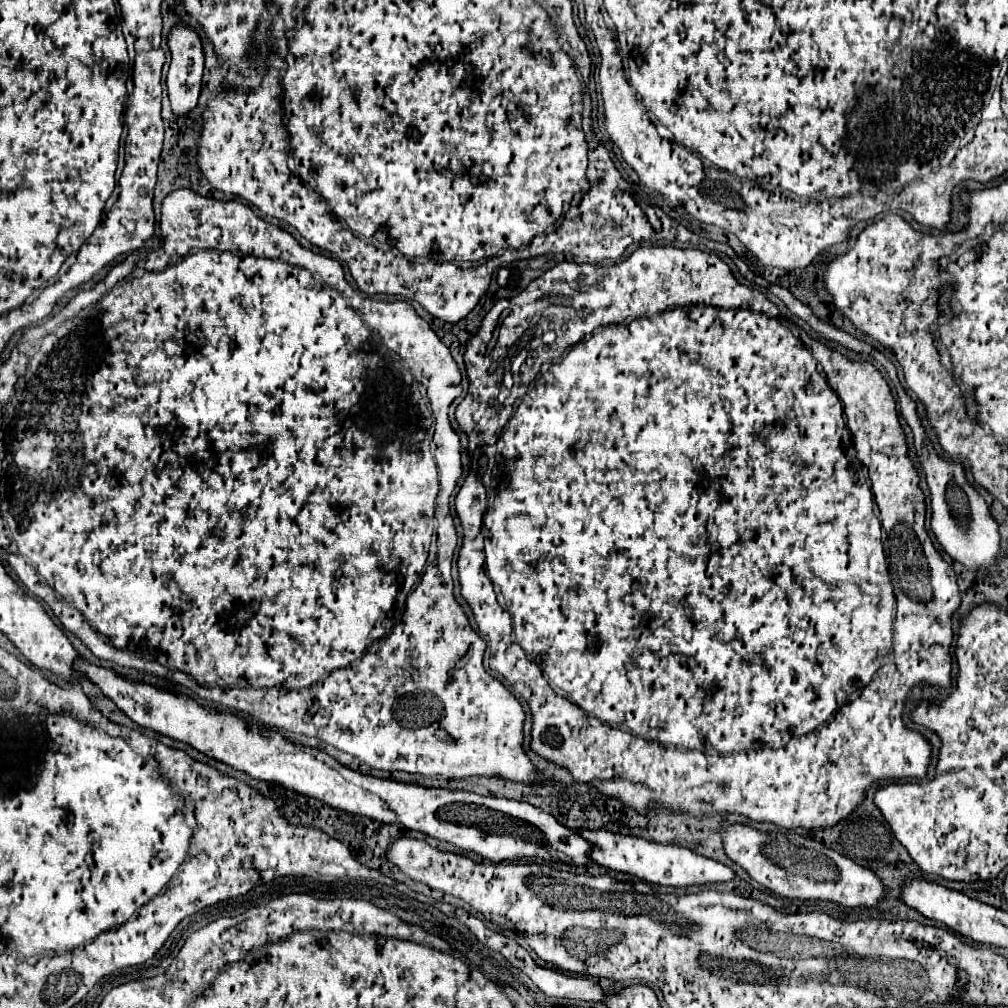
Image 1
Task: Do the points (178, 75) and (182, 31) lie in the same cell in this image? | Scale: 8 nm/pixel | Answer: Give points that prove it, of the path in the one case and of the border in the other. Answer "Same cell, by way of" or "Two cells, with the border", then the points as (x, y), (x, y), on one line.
Same cell, by way of (184, 54)

